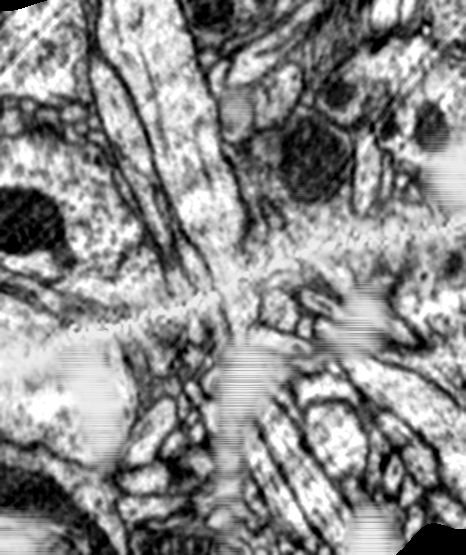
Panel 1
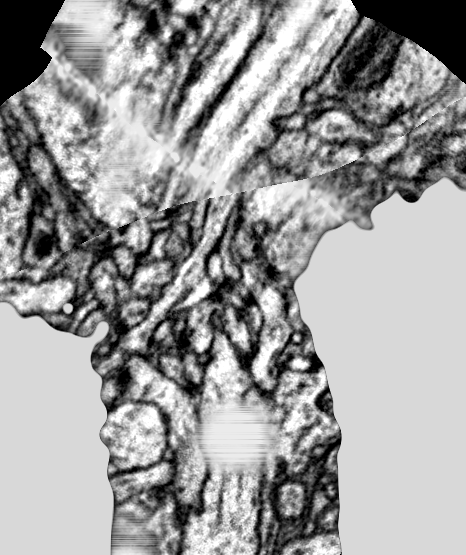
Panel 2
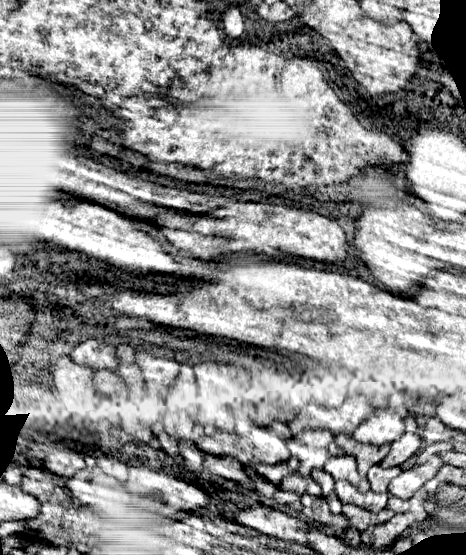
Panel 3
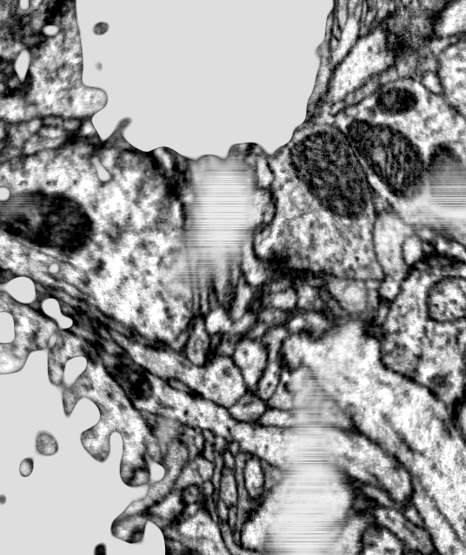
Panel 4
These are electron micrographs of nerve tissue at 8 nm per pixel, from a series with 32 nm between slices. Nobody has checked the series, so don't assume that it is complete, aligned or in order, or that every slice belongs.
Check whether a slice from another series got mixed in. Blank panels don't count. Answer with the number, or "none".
3

